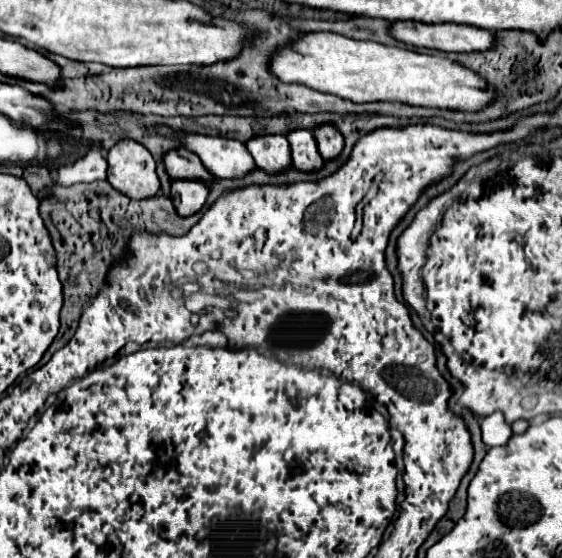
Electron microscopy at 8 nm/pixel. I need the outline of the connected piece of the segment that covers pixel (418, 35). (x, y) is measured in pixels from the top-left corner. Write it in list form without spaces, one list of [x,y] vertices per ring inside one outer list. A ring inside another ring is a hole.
[[[396,21],[390,25],[390,35],[406,45],[438,49],[438,51],[484,51],[492,47],[494,35],[484,29],[472,29],[470,25],[424,25],[420,21]]]

